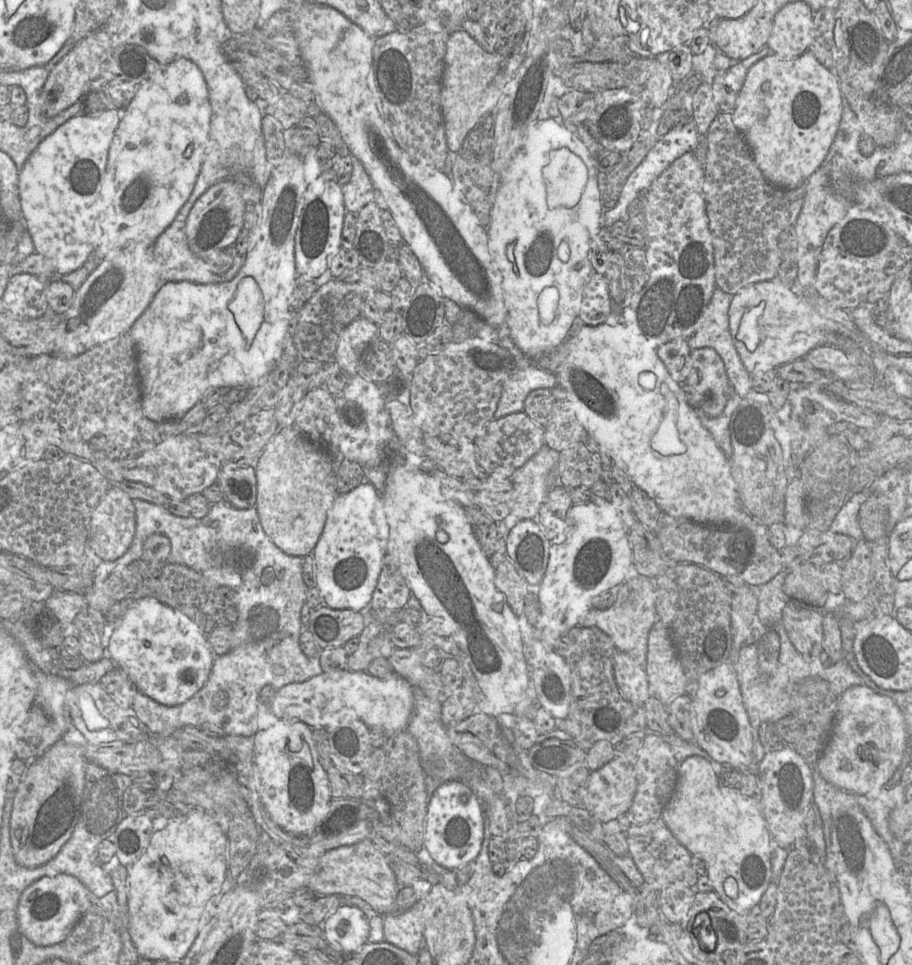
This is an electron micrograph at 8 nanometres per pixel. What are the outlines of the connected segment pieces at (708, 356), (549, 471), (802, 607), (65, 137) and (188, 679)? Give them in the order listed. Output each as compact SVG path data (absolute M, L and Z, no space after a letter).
M712 348L694 349L689 357L689 373L680 385L688 403L709 417L723 413L729 379L722 358Z
M545 445L512 477L511 514L518 520L535 520L552 488L560 453Z
M789 600L782 612L782 622L795 649L807 657L819 657L823 641L824 608Z
M110 108L96 115L74 115L53 131L19 168L23 218L32 233L35 251L53 265L57 275L67 275L81 267L102 233L105 215L101 184L113 129L120 124L122 114L123 109Z
M153 597L137 600L127 609L112 629L107 650L140 692L166 706L180 705L194 696L207 682L215 658L207 635L189 617Z

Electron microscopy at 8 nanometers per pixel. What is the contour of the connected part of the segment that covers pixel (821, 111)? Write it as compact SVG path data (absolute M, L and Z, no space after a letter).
M811 52L794 57L772 55L748 72L739 93L733 118L765 177L785 187L802 187L823 165L837 137L844 96L835 73L821 65Z

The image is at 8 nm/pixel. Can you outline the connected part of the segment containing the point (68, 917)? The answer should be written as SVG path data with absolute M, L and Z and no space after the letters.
M72 875L43 877L28 886L20 896L17 907L19 931L38 946L61 943L94 901L83 883Z

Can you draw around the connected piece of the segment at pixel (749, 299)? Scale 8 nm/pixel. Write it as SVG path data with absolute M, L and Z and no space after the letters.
M779 280L757 282L738 291L733 296L731 301L731 305L729 309L729 323L730 323L730 332L731 332L736 350L745 368L750 373L750 375L755 374L756 372L777 368L780 365L791 362L795 359L804 358L812 349L820 345L826 344L828 335L835 334L834 331L832 330L832 324L827 319L822 318L814 308L812 308L804 300L796 296L795 293L791 291L790 286L784 285Z

